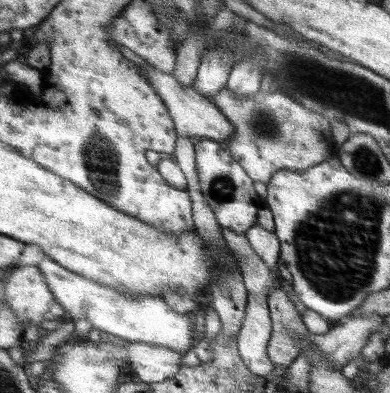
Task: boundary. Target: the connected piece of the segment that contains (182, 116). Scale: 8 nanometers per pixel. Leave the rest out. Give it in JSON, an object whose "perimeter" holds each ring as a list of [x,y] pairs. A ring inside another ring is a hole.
{"perimeter":[[[137,65],[146,74],[148,79],[152,82],[152,87],[156,89],[159,95],[164,99],[164,103],[168,107],[168,111],[175,121],[176,136],[179,140],[181,138],[189,137],[204,137],[219,142],[231,139],[233,136],[233,126],[231,121],[212,103],[209,98],[201,96],[197,89],[190,86],[180,84],[172,73],[163,72],[161,69],[143,67]]]}

